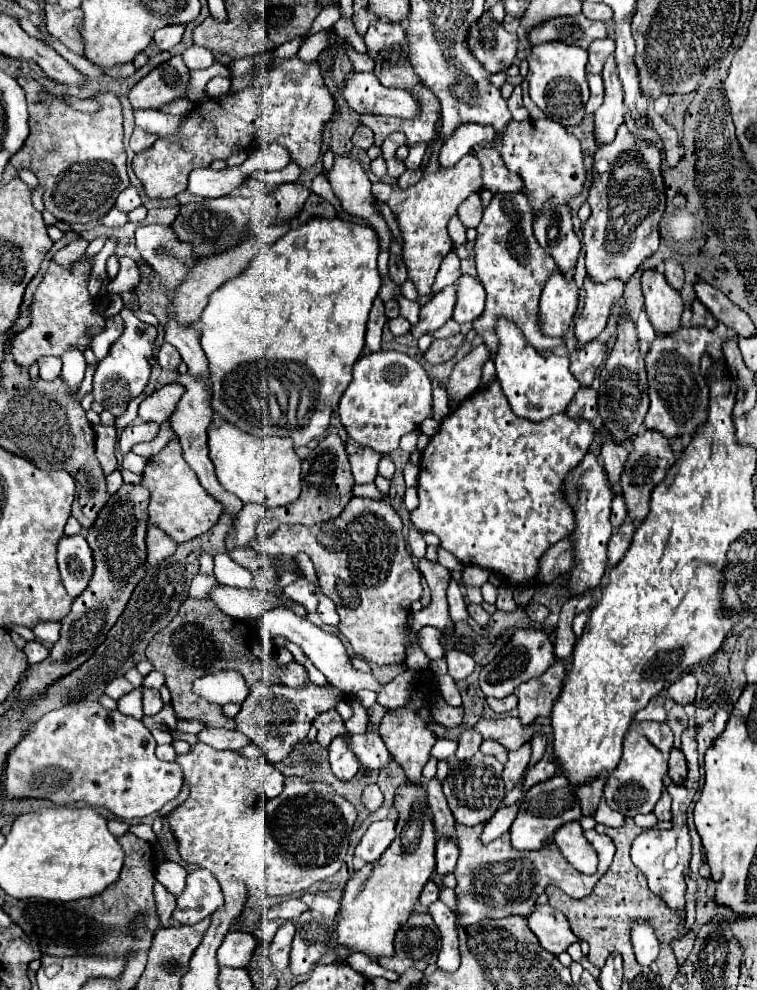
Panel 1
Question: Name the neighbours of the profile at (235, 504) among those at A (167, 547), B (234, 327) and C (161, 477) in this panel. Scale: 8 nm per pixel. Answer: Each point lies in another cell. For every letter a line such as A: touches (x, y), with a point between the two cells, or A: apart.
A: apart
B: touches (211, 396)
C: touches (197, 477)

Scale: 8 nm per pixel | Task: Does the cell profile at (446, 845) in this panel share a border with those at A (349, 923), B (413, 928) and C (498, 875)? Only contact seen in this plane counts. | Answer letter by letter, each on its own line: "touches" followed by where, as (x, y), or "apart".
A: touches (434, 852)
B: apart
C: touches (458, 855)

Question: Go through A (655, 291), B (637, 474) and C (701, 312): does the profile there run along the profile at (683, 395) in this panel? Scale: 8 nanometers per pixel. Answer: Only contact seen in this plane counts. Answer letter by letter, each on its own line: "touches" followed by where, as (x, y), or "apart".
A: touches (669, 332)
B: touches (658, 431)
C: touches (705, 326)

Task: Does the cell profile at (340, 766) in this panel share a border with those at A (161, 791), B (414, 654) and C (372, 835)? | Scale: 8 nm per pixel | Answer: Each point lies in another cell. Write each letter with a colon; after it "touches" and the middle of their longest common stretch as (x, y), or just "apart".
A: apart
B: apart
C: apart

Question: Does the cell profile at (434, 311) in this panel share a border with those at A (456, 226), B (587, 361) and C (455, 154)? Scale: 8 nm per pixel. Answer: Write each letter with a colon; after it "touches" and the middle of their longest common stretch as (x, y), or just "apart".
A: apart
B: apart
C: apart

